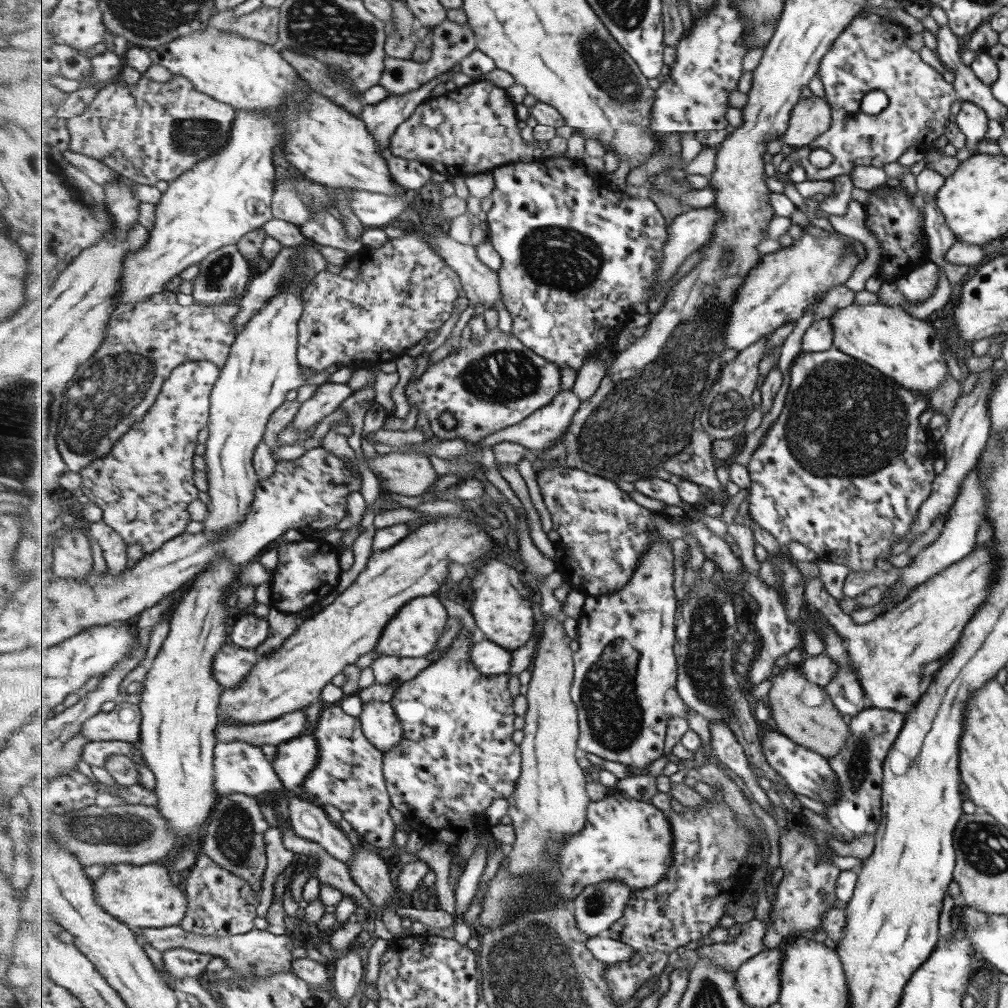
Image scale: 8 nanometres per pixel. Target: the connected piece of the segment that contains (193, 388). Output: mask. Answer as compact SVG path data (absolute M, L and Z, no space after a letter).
M209 360L186 363L175 368L143 420L135 422L135 426L131 426L131 430L123 434L123 438L107 456L91 462L80 472L83 475L81 490L97 506L97 512L102 515L102 523L113 528L127 544L141 544L146 556L159 551L167 541L187 530L187 524L191 520L191 503L199 498L199 488L193 482L193 456L197 454L197 436L203 428L207 429L209 426L211 395L221 376L221 370L219 365Z

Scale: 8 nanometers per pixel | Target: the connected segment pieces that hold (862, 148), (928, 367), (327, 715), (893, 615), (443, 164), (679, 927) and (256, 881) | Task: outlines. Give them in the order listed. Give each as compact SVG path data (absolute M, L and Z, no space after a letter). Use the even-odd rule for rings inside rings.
M867 13L865 16L855 17L849 26L835 39L835 48L827 51L827 60L823 60L823 68L818 68L817 74L823 83L824 100L830 106L830 128L824 135L809 144L807 147L795 148L776 168L781 173L789 172L790 164L799 162L799 166L806 172L805 180L831 180L841 174L849 174L853 166L871 166L883 168L883 165L892 163L903 154L907 148L933 149L935 142L942 141L945 123L949 115L958 104L957 95L949 82L945 82L942 74L921 61L918 53L913 52L903 42L911 33L899 23L881 21L881 16ZM871 91L881 91L887 95L888 104L875 116L863 114L860 103L863 96ZM823 149L832 157L833 161L825 168L817 168L807 160L811 151Z
M852 302L833 312L829 316L829 323L833 333L831 346L867 363L909 392L928 397L948 374L943 341L935 328L929 321L917 320L897 306L879 303L856 305Z
M335 705L320 714L313 735L317 737L319 743L319 760L317 760L317 768L303 782L303 797L321 806L331 804L336 807L358 835L365 838L365 842L385 850L393 848L398 825L393 822L391 814L393 804L384 777L384 752L365 736L360 718L347 714Z
M987 540L985 544L972 548L972 552L963 557L962 560L947 566L935 575L931 575L926 582L911 590L902 602L882 611L882 614L876 618L865 620L861 624L854 624L854 620L849 615L843 614L838 607L838 602L827 594L818 578L809 580L803 586L807 606L819 611L844 642L848 654L848 664L854 672L855 682L858 681L863 697L869 700L871 707L881 708L881 710L887 708L887 710L895 710L903 715L916 704L923 692L921 683L923 670L928 670L933 660L941 658L947 650L950 650L954 642L959 639L969 618L974 616L975 609L987 597L988 586L990 586L992 574L994 574L994 558L992 558L994 553L992 550L993 540Z
M476 81L421 104L390 137L390 149L393 156L423 161L435 172L453 177L542 160L543 148L538 142L525 141L519 121L515 102L505 88L493 82Z
M713 786L712 801L704 800L699 810L689 806L682 813L666 810L676 837L671 870L659 884L635 889L625 916L605 934L635 949L635 956L630 961L607 966L605 975L617 1006L629 1002L645 982L661 974L671 952L681 946L688 949L699 946L702 938L719 926L725 906L728 912L729 906L741 905L743 895L747 893L746 874L753 870L747 862L753 845L747 826L727 804L721 786Z
M243 793L220 796L214 810L211 811L199 853L209 855L221 867L247 879L255 893L259 892L267 868L263 836L271 825L267 809L257 802L254 796Z

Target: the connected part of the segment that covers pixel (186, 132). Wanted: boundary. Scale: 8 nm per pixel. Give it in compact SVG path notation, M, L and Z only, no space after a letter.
M141 76L136 84L125 84L119 79L116 84L102 88L80 116L68 120L60 117L54 135L59 136L70 151L101 160L135 183L153 186L160 180L171 183L199 161L218 154L228 144L236 112L231 104L198 92L187 78L177 76L171 82L161 83Z

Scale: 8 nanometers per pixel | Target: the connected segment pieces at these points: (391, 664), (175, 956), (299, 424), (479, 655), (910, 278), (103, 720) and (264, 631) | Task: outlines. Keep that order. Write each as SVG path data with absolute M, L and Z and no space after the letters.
M449 648L439 652L433 650L427 656L407 658L400 656L381 656L372 664L375 684L391 685L394 688L411 681L419 676L423 670L429 668L433 662L439 660Z
M171 948L163 953L162 962L165 972L175 977L177 982L183 978L200 977L213 957L217 957L217 954L203 954L191 948Z
M326 382L317 387L309 399L303 402L292 419L297 432L309 432L311 426L331 416L354 393L347 383Z
M485 639L473 645L473 649L469 653L469 660L483 674L495 676L508 674L513 658L511 658L511 650Z
M927 260L917 268L909 270L907 274L901 274L895 282L899 294L907 301L914 301L927 300L931 297L937 281L937 266L931 260Z
M118 701L111 712L101 712L85 722L79 734L93 741L140 742L142 722L143 714L139 704Z
M248 611L234 622L230 641L234 646L254 649L263 644L270 636L270 625L266 618L257 618Z

